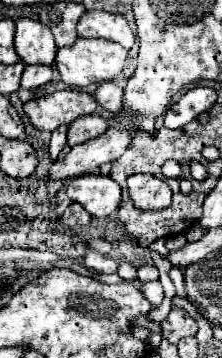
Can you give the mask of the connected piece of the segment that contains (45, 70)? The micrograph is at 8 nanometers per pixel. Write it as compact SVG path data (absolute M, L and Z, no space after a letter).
M26 66L24 68L24 74L22 74L22 84L20 88L24 90L32 90L32 88L38 88L46 82L52 80L52 68L50 66Z

